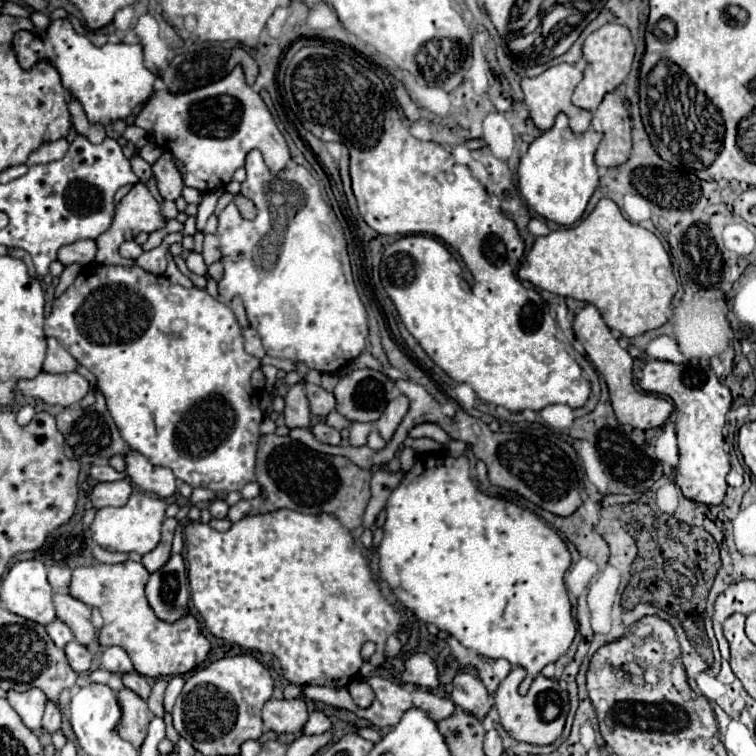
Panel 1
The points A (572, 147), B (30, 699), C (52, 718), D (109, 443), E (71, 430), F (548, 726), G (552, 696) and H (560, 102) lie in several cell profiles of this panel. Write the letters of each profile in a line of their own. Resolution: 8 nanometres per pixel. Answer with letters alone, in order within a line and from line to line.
A
B
C
D E
F G
H

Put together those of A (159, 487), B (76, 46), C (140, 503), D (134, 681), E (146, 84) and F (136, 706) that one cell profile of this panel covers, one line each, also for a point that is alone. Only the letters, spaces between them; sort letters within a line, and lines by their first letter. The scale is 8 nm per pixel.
A
B E
C
D
F

